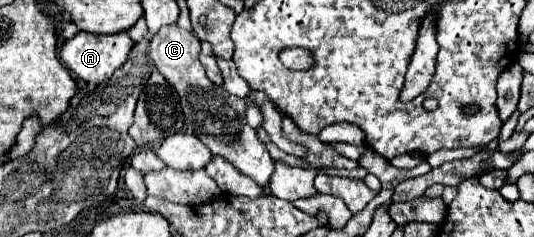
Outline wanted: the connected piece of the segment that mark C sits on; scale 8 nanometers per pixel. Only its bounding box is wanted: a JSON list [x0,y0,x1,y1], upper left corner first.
[148,25,274,191]

